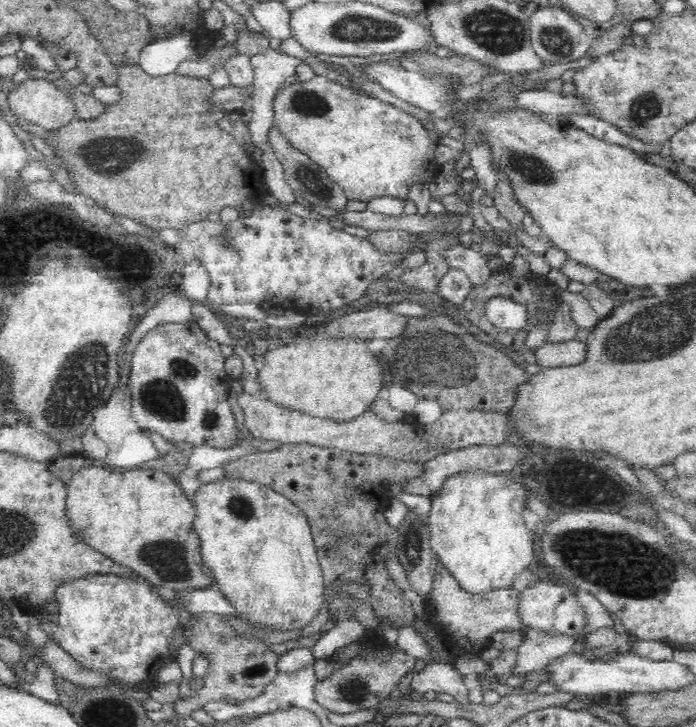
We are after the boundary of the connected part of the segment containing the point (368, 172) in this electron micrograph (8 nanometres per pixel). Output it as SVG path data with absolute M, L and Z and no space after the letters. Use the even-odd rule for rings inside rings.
M316 76L309 82L295 82L279 90L273 104L275 122L290 145L321 166L334 182L344 188L349 200L368 202L386 195L406 200L412 181L429 181L424 170L434 159L438 143L430 138L421 121L397 106L366 95L358 95L322 76Z

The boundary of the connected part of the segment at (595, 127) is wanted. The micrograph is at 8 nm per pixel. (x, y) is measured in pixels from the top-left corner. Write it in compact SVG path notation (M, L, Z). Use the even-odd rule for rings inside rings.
M566 113L564 116L560 116L560 118L561 121L571 124L578 129L582 129L584 132L587 132L600 140L618 144L637 154L640 154L641 152L654 154L660 153L663 150L663 147L650 147L650 145L644 145L642 140L636 140L626 134L622 134L615 128L615 125L608 122L595 119L575 119L574 114L572 113Z

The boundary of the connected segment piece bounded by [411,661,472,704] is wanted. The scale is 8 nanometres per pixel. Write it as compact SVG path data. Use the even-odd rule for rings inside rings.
M433 662L425 666L423 672L417 673L411 682L411 688L415 692L424 695L426 692L450 694L460 704L471 704L460 673L452 663Z

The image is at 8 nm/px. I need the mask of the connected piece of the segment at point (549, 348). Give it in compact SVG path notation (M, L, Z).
M577 339L568 342L546 342L535 350L537 364L542 367L554 368L577 365L586 354L586 345Z

